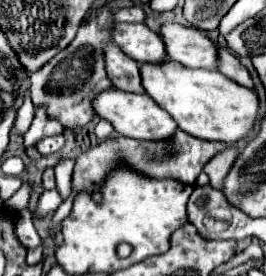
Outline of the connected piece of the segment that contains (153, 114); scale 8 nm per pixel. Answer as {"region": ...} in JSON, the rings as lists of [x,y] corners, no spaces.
{"region":[[[108,89],[108,91],[102,91],[100,95],[96,95],[92,99],[92,107],[94,107],[94,113],[112,123],[114,131],[118,135],[124,135],[124,137],[132,137],[132,139],[150,139],[150,141],[158,141],[158,139],[168,139],[174,135],[174,131],[178,129],[176,123],[172,121],[172,117],[160,109],[148,95],[144,93],[128,93],[128,91],[120,91],[120,89]]]}

